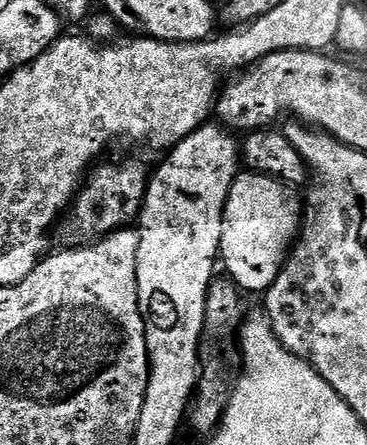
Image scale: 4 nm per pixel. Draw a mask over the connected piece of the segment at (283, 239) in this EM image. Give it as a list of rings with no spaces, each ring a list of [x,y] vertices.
[[[242,173],[234,180],[226,202],[226,218],[222,220],[220,263],[223,268],[226,266],[225,274],[237,283],[243,292],[266,292],[286,266],[286,260],[300,234],[304,218],[303,200],[298,200],[294,191],[297,190],[293,186],[265,173]]]

